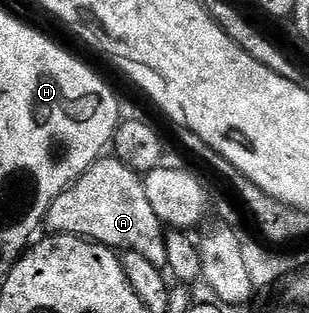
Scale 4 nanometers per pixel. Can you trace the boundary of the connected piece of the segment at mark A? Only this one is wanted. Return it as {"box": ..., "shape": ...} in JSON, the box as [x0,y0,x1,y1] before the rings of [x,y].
{"box":[45,158,167,264],"shape":[[[100,158],[50,201],[45,224],[55,234],[82,236],[104,248],[143,254],[149,262],[167,264],[164,225],[159,223],[145,194],[140,173],[118,158]]]}

